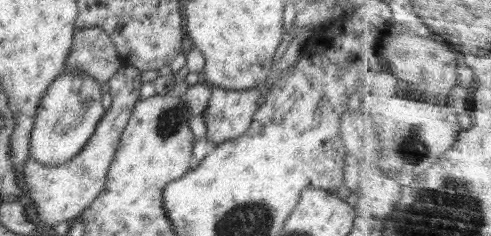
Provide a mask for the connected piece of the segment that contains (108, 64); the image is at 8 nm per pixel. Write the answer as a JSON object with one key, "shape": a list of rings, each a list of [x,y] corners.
{"shape":[[[102,29],[76,30],[63,71],[77,69],[85,71],[100,84],[109,81],[115,71],[123,67],[124,62],[115,47]]]}

